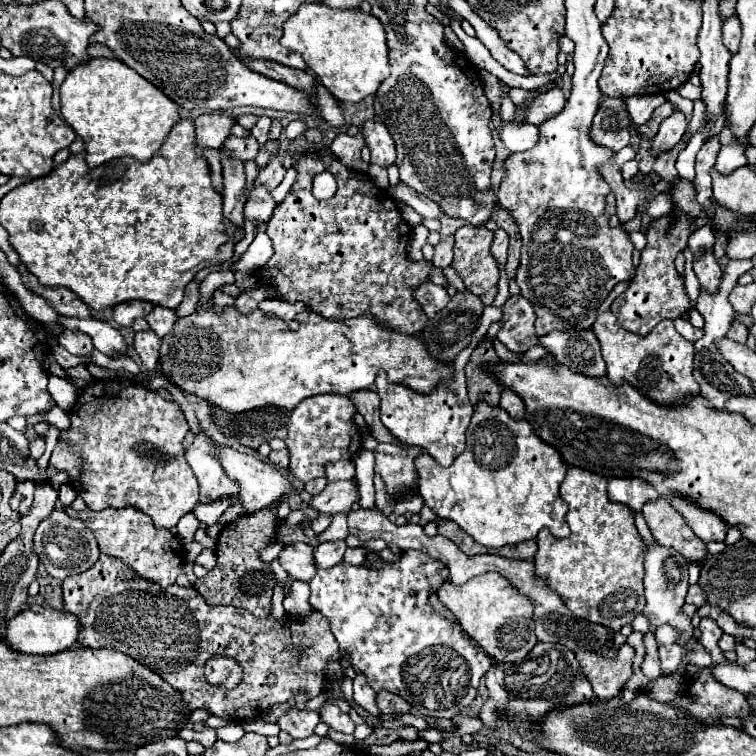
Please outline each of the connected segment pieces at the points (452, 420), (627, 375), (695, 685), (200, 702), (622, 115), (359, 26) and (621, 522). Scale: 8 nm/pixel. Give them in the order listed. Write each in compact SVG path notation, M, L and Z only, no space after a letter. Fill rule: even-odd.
M492 305L485 306L480 318L480 328L476 330L472 342L468 348L464 348L458 356L456 356L456 364L454 374L450 378L450 382L440 382L440 386L436 386L436 390L428 392L428 394L420 394L410 390L408 386L402 384L390 384L386 380L386 374L380 370L380 374L376 376L376 388L378 388L378 396L380 396L380 420L382 424L402 442L402 444L412 444L412 446L420 446L424 448L428 454L432 454L432 458L440 464L440 466L452 466L452 462L456 460L458 454L464 452L466 448L466 428L470 424L472 418L472 404L468 402L468 394L466 394L466 380L464 380L464 366L470 360L472 350L478 346L478 342L486 336L488 328L492 323L501 320L502 307Z
M620 282L620 284L616 284L612 288L608 298L598 308L598 320L596 320L594 328L592 328L598 342L600 342L600 348L602 348L602 356L604 356L604 362L606 362L606 376L616 386L620 386L626 380L638 392L642 392L642 394L646 394L652 400L662 402L662 404L680 402L680 400L684 400L688 396L700 394L700 386L692 376L692 370L694 370L694 346L692 346L692 342L684 340L674 330L672 320L662 320L660 324L656 324L656 328L648 336L636 336L634 332L624 330L616 322L616 316L612 314L610 304L628 286L630 286L630 282Z
M700 670L698 678L690 682L694 692L694 702L688 712L702 724L720 724L720 716L738 716L744 718L752 714L746 696L738 690L728 690L712 678L710 670Z
M100 554L98 562L90 570L68 576L62 582L62 598L64 598L64 612L74 614L80 622L80 640L78 640L80 646L90 646L90 648L106 646L132 656L140 664L148 666L152 672L160 674L174 690L178 690L190 712L204 708L212 716L228 720L250 720L258 718L272 704L288 702L290 698L294 698L296 692L304 692L308 698L314 698L322 692L326 684L328 658L334 660L340 658L336 640L330 634L328 620L320 612L312 612L304 620L284 618L282 622L274 622L272 616L268 620L258 620L250 612L240 608L208 606L206 600L194 588L182 588L178 584L160 588L154 582L142 580L120 560L110 558L106 554ZM212 654L232 658L242 666L244 676L236 688L228 690L206 682L204 664L208 658L212 658ZM270 674L278 674L276 684L266 682L266 676Z
M605 97L592 120L592 142L596 140L600 146L608 146L612 150L620 150L630 140L632 121L624 98Z
M306 4L284 22L282 46L302 54L306 66L328 92L340 102L360 102L376 94L380 82L388 78L386 34L372 14L362 10L332 10L324 4Z
M568 468L564 482L560 484L560 498L568 502L568 524L572 534L568 538L554 538L550 530L540 530L536 542L538 542L538 554L534 558L536 574L544 576L548 580L548 586L560 594L564 604L580 618L590 622L600 622L602 626L610 626L610 618L616 618L614 626L618 624L618 618L626 622L632 622L644 608L644 550L646 544L642 542L636 526L634 526L634 512L628 510L628 506L620 506L608 500L606 494L608 480L582 470L582 468Z

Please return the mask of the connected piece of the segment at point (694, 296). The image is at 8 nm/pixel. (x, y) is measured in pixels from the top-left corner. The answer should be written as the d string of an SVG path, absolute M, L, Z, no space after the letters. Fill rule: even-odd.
M686 248L684 250L684 256L686 256L686 280L684 280L684 288L686 288L686 294L690 300L698 300L698 294L700 294L700 284L698 284L698 278L692 270L692 252Z

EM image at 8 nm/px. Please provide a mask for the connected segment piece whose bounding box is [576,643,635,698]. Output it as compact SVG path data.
M624 643L618 650L616 660L598 658L592 652L578 652L576 658L590 680L594 694L598 698L612 698L616 692L622 690L622 686L632 676L632 665L635 651L627 643Z

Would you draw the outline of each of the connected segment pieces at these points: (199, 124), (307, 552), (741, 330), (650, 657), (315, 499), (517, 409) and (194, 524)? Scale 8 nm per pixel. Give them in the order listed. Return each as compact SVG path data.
M200 114L196 118L196 144L200 148L222 148L224 140L230 136L230 128L238 120L226 114Z
M302 542L282 548L278 560L284 566L284 570L294 580L300 580L300 582L310 582L318 570L314 564L314 550Z
M734 318L734 324L732 324L732 330L728 330L728 334L726 334L730 340L734 340L734 342L740 342L740 344L746 344L746 336L748 336L748 328L738 320L738 318Z
M647 632L644 635L644 644L646 655L641 664L641 670L650 681L653 681L660 677L661 666L657 652L657 642L652 632Z
M346 480L346 482L328 482L320 494L312 496L308 506L320 514L338 514L350 512L354 502L358 502L356 482Z
M504 390L502 392L502 398L500 398L500 404L498 406L502 410L506 410L510 414L510 418L516 418L516 420L522 420L524 418L524 402L512 390Z
M188 512L186 516L180 518L180 522L178 522L178 526L176 526L178 538L180 538L182 542L192 542L198 528L200 528L200 520L198 520L192 512Z

